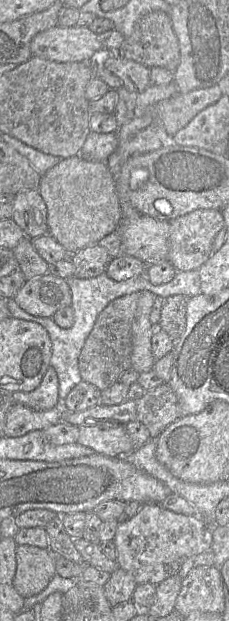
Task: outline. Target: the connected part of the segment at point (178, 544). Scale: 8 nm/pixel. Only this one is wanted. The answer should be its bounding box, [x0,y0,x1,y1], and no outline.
[114,503,212,584]

